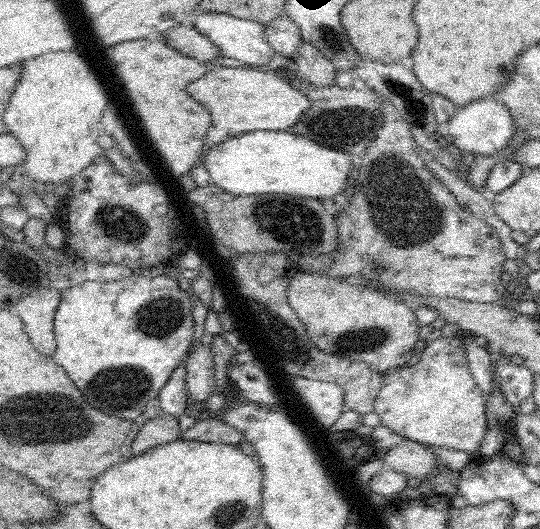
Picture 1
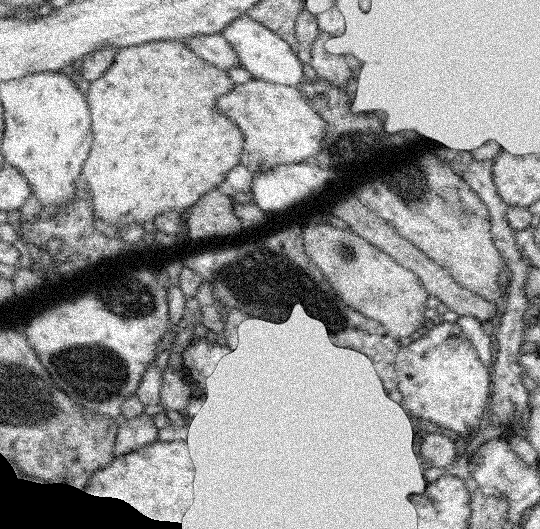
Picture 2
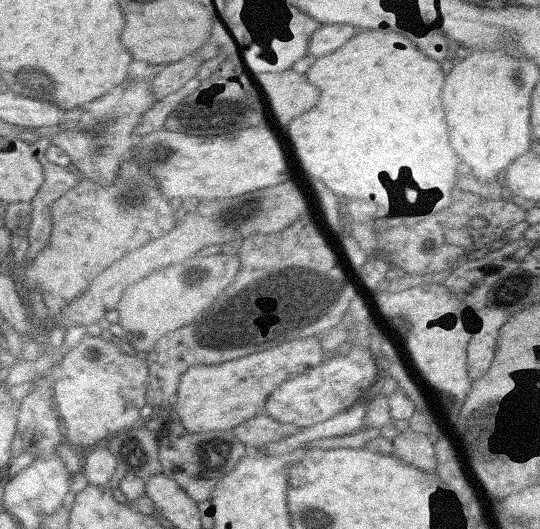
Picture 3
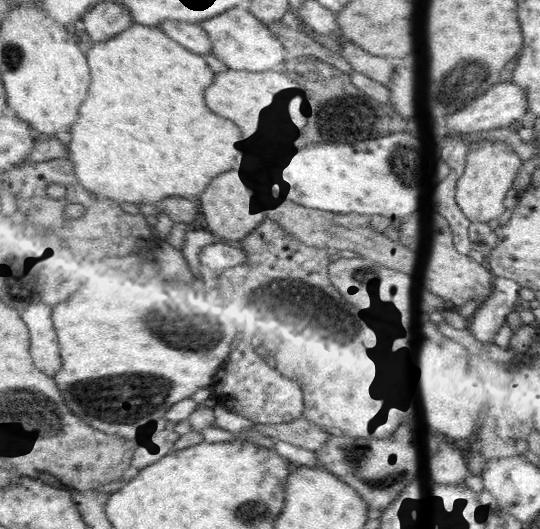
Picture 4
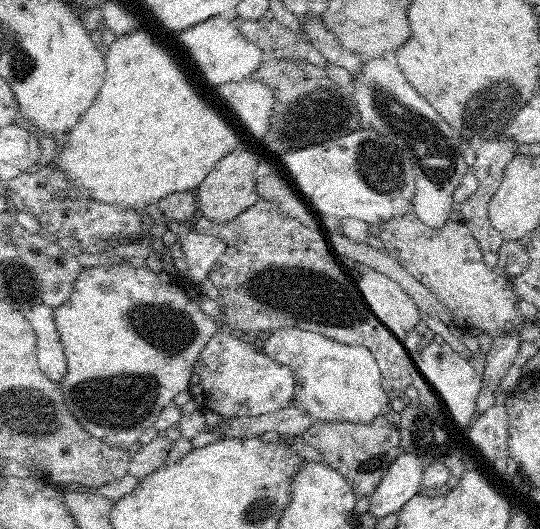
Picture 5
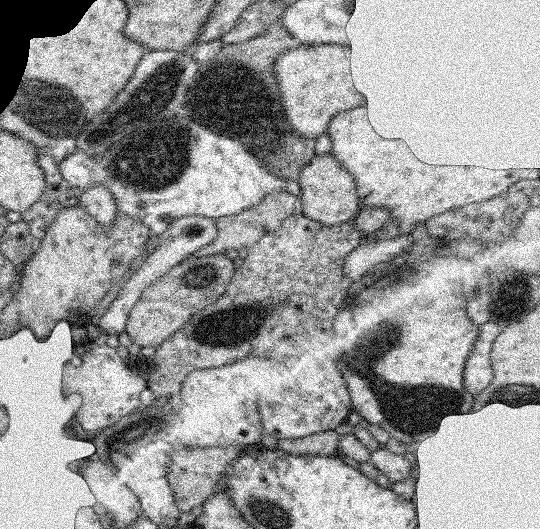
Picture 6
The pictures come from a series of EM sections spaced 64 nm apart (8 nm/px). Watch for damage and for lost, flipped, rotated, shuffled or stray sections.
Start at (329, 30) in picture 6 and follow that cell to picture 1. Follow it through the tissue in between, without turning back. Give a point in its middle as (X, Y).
(243, 39)

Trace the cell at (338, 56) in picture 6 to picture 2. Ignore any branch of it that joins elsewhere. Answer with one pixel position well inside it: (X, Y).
(278, 123)

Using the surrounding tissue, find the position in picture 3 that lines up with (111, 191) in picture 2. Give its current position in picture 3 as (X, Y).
(425, 177)

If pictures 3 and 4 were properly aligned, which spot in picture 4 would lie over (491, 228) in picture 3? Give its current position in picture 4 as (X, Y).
(37, 198)

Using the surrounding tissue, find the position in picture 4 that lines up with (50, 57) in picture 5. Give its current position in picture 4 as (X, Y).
(36, 45)

